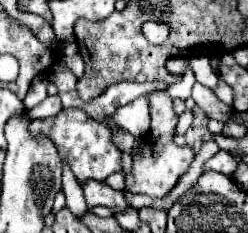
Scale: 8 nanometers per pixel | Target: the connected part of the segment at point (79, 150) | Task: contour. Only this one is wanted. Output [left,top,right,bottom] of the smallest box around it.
[30,110,122,182]

